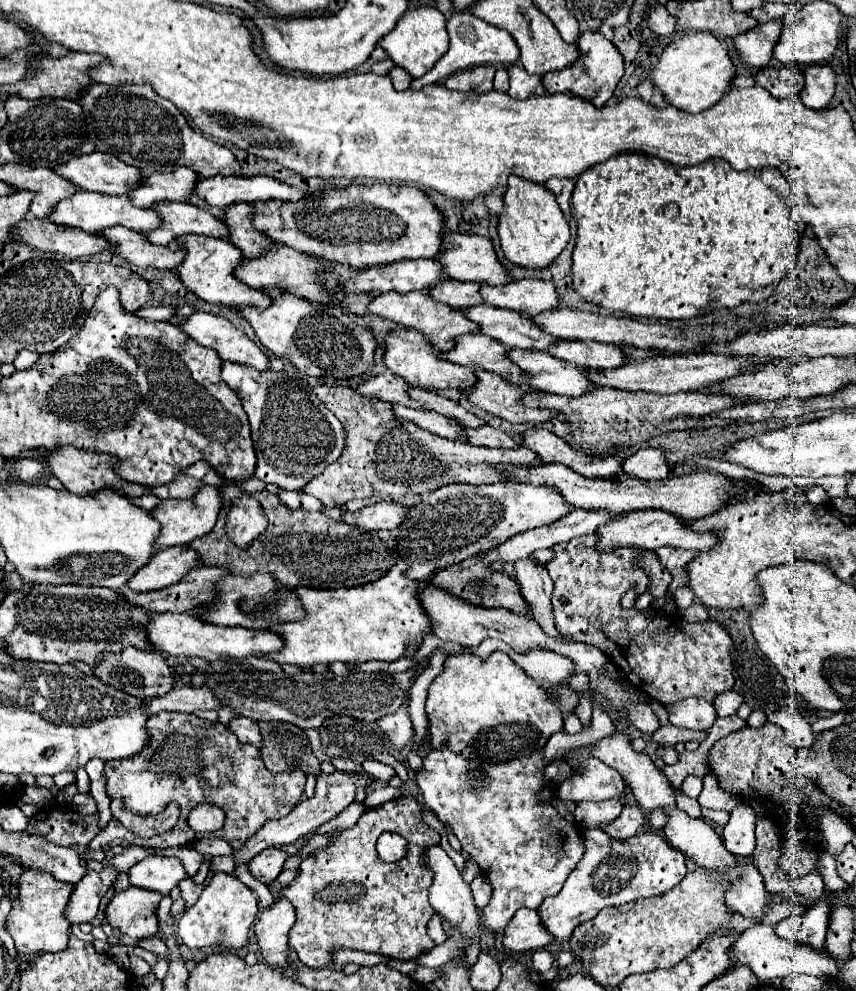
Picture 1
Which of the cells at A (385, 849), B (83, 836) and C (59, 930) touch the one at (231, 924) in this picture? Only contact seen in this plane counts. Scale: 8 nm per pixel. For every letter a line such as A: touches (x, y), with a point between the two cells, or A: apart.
A: apart
B: apart
C: apart

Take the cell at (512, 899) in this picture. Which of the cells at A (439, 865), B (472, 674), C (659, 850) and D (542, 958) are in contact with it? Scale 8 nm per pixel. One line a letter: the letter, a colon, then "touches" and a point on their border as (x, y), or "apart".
A: touches (480, 921)
B: touches (509, 759)
C: touches (570, 872)
D: apart

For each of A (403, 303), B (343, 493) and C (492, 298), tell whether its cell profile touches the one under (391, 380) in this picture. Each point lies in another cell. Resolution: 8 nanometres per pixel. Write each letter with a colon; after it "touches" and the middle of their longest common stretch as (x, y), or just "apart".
A: apart
B: touches (373, 397)
C: apart

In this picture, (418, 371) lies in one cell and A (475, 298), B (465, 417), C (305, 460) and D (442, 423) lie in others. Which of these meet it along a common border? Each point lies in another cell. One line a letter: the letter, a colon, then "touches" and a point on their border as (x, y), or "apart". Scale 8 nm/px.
A: apart
B: touches (423, 388)
C: apart
D: apart

